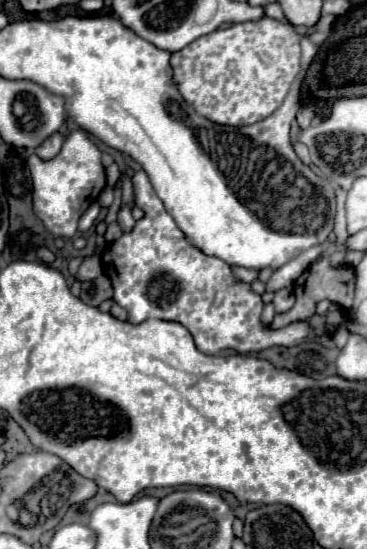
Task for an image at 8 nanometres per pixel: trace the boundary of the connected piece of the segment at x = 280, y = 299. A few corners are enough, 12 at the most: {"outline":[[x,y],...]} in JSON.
{"outline":[[276,291],[272,305],[276,313],[286,313],[294,305],[294,293]]}

